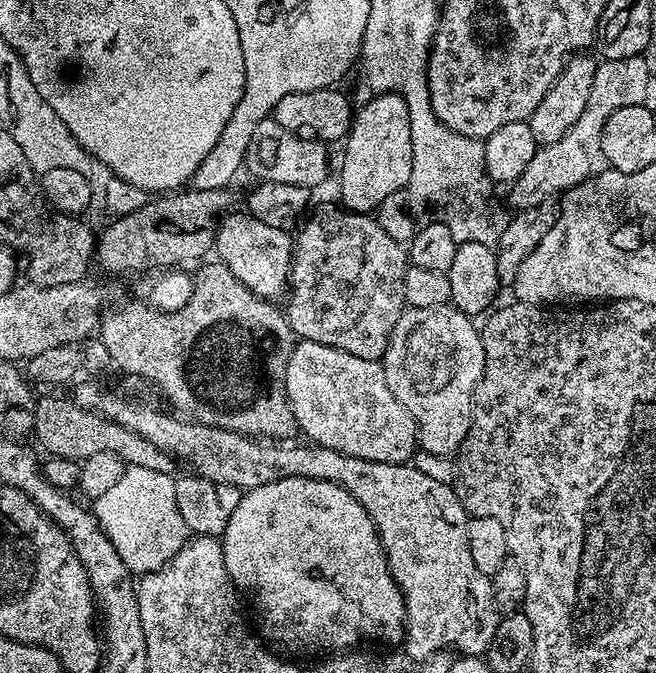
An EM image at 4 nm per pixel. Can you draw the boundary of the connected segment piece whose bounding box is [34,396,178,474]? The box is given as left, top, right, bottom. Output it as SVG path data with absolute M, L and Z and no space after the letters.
M40 396L36 400L36 423L34 437L48 451L49 457L57 456L83 462L94 458L94 454L118 454L125 465L142 470L158 470L169 474L175 473L177 461L153 442L148 442L134 430L101 416L90 409L80 408L72 398L63 400L60 396Z

